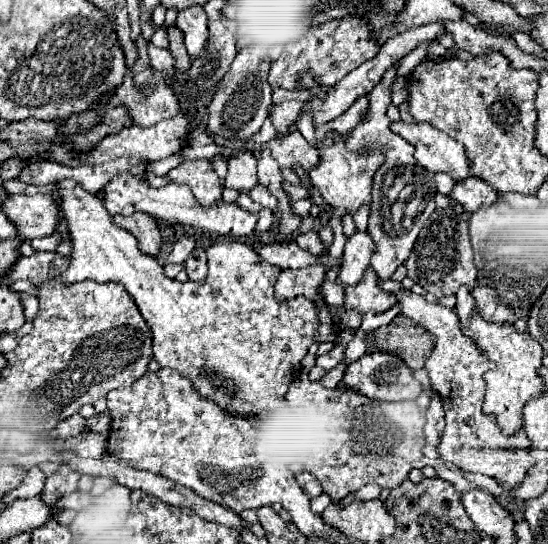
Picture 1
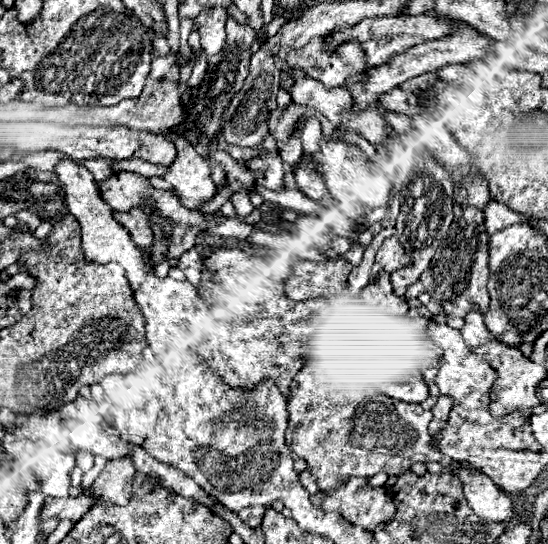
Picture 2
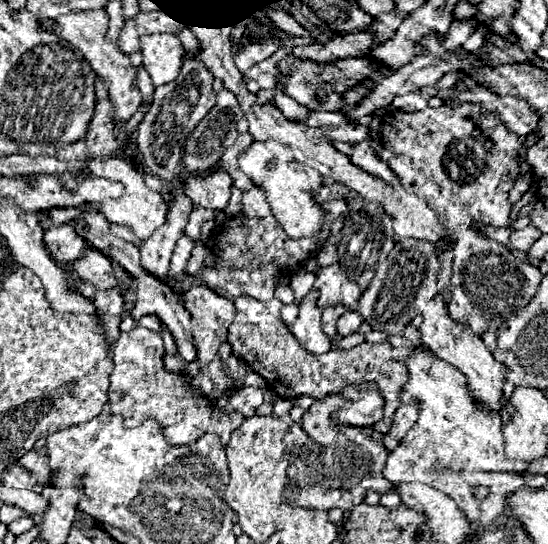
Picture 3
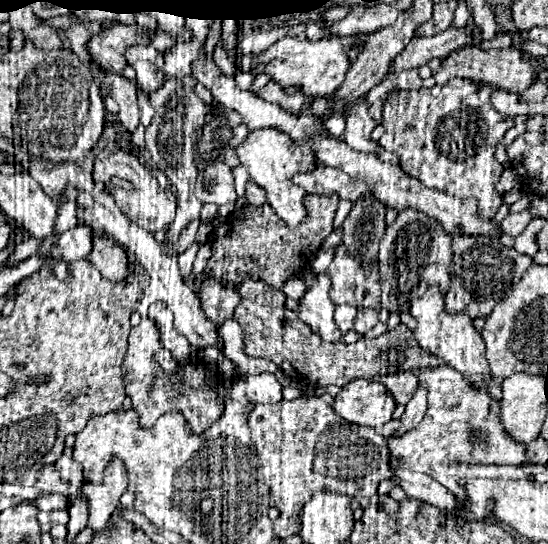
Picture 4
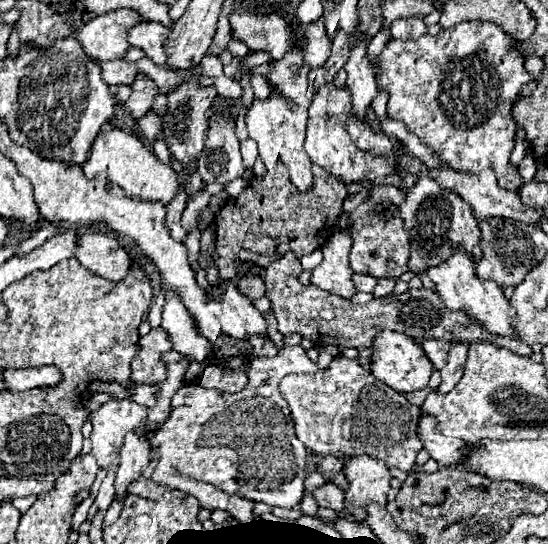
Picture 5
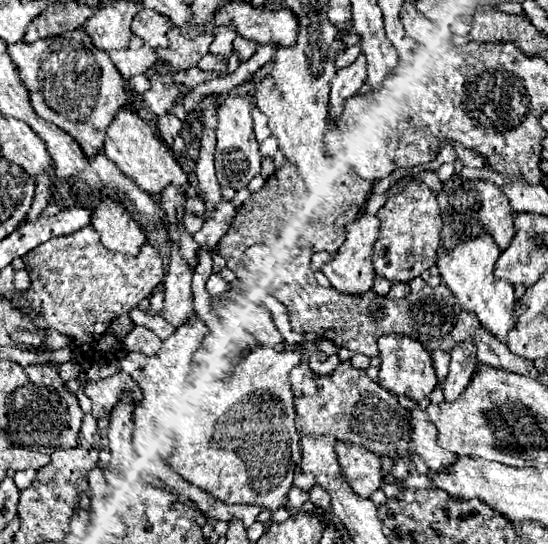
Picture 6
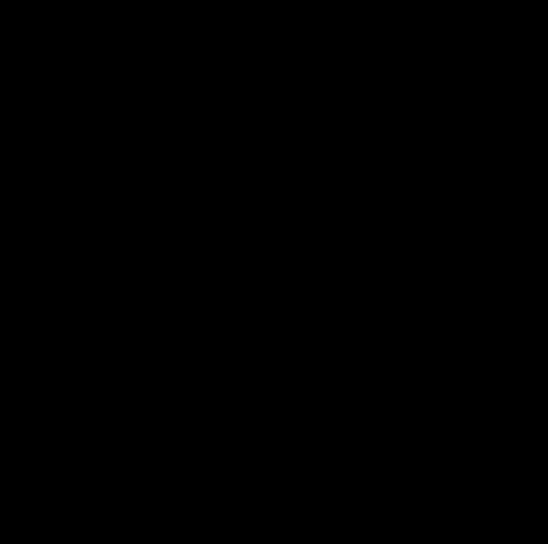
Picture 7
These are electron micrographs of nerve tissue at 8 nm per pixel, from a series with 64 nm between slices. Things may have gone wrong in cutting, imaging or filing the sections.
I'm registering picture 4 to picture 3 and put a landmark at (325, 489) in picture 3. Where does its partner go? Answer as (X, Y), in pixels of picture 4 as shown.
(341, 481)

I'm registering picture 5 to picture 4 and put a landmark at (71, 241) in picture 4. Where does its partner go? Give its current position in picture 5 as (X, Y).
(62, 244)

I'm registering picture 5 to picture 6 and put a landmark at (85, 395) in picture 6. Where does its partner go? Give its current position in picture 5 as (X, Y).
(85, 422)

